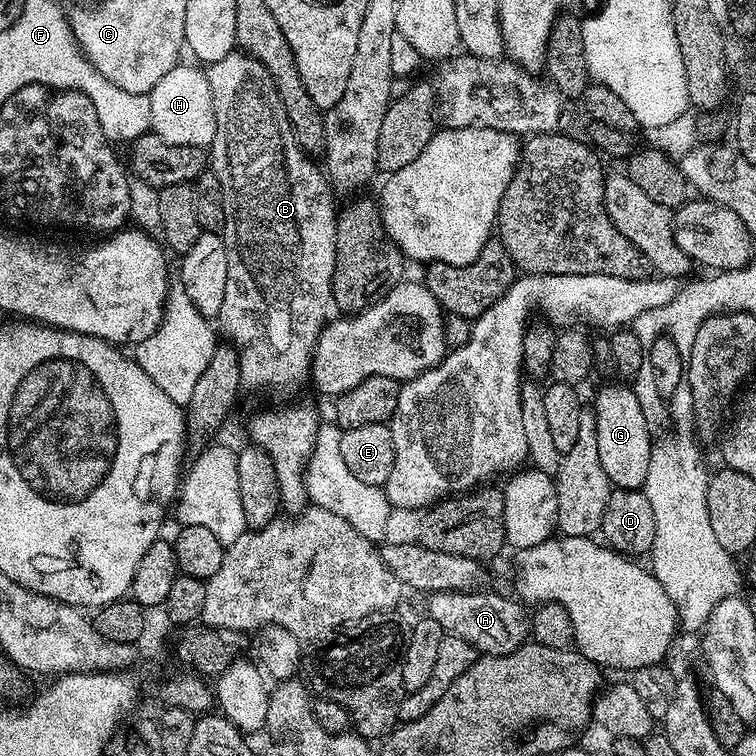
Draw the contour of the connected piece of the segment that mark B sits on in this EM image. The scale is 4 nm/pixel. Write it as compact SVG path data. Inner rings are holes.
M234 50L222 58L222 62L214 62L207 65L204 72L206 82L210 86L210 98L214 102L214 122L216 133L214 142L210 146L210 171L222 182L222 198L224 199L224 245L226 246L226 294L222 294L222 310L218 317L219 331L225 332L227 343L235 348L240 359L240 383L248 388L292 388L296 380L309 375L312 355L316 349L316 343L320 332L324 329L330 313L328 308L333 307L332 279L334 278L334 266L336 265L336 214L338 211L337 197L334 189L321 165L316 164L311 155L301 148L296 141L296 135L292 129L290 118L282 106L282 98L272 81L272 75L259 64L253 56L243 50Z

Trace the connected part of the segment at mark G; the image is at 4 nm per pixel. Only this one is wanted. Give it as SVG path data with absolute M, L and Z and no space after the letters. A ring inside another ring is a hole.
M605 383L605 388L596 396L594 411L598 430L598 455L602 461L602 470L606 470L606 478L610 478L612 485L616 488L643 489L654 435L648 429L648 416L639 398L618 383Z

